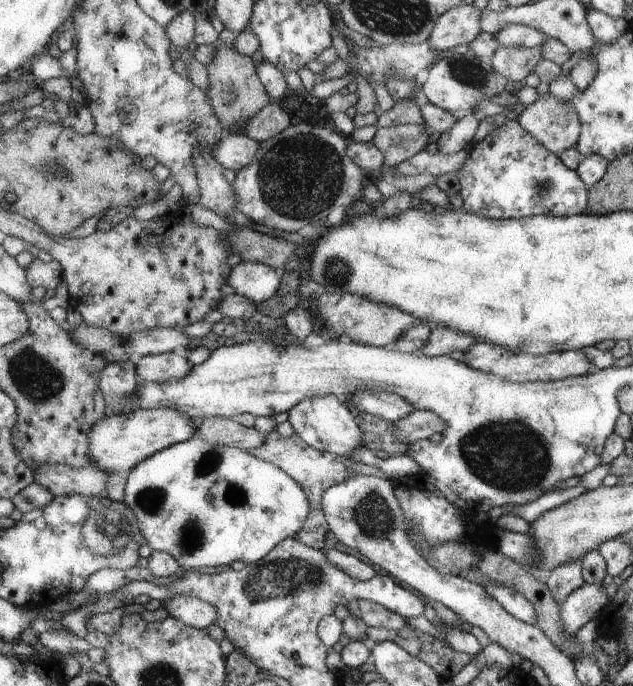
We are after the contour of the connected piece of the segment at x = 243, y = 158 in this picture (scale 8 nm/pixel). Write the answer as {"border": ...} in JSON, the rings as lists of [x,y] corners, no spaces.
{"border":[[[223,129],[222,138],[220,138],[218,146],[214,146],[212,154],[223,168],[230,168],[230,170],[238,172],[244,166],[254,162],[258,148],[260,148],[260,143],[256,140],[252,140],[240,132],[228,132]]]}

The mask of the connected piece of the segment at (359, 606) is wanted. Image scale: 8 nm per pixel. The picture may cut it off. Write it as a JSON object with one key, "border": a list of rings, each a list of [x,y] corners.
{"border":[[[354,598],[346,604],[346,608],[351,614],[358,616],[367,627],[400,630],[400,628],[407,626],[403,616],[390,612],[390,609],[370,600]]]}

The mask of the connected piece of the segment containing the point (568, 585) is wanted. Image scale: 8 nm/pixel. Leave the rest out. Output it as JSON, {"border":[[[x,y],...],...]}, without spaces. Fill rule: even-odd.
{"border":[[[580,558],[580,560],[572,560],[568,564],[561,564],[547,576],[545,583],[548,585],[548,590],[551,590],[550,594],[558,606],[564,604],[566,597],[584,584],[582,560],[583,558]]]}

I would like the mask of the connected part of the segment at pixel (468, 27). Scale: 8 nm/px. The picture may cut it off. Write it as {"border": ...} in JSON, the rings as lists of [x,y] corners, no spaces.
{"border":[[[473,4],[457,6],[437,21],[434,31],[425,42],[438,52],[449,53],[450,48],[466,44],[483,32],[480,26],[480,10]]]}

